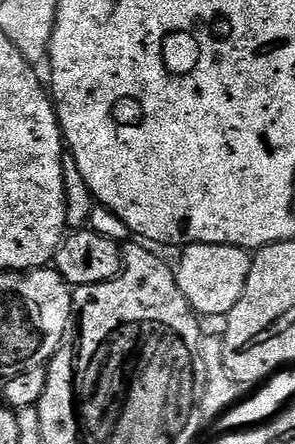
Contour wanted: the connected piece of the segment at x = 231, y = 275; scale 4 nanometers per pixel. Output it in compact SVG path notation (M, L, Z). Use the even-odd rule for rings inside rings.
M195 244L180 251L181 259L175 262L177 283L183 296L198 315L220 319L228 316L231 308L239 304L247 276L253 263L250 251L242 246L224 246L223 244Z

